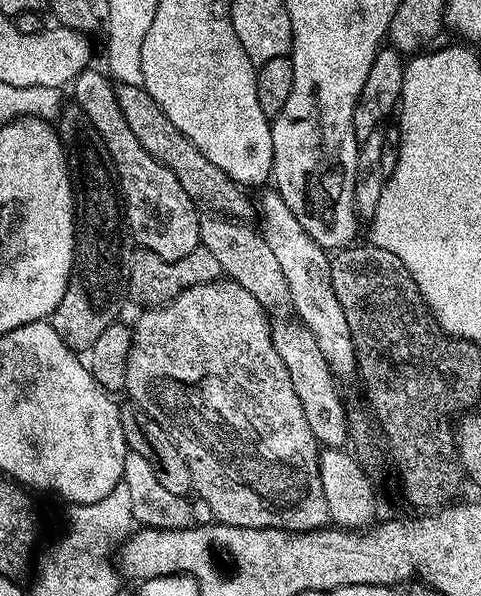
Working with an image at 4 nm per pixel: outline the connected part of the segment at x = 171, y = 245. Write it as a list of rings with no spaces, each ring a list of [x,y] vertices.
[[[96,67],[83,69],[75,81],[71,82],[71,100],[84,112],[86,119],[90,119],[94,131],[98,131],[98,135],[110,155],[112,166],[116,172],[116,184],[120,187],[127,232],[130,234],[131,240],[132,237],[136,240],[135,244],[139,248],[149,249],[154,255],[167,261],[183,259],[185,255],[190,255],[190,251],[201,248],[201,216],[198,214],[198,206],[195,201],[190,199],[190,195],[186,195],[186,191],[182,191],[182,183],[178,183],[178,179],[174,179],[174,175],[169,169],[162,167],[162,163],[155,161],[144,150],[142,143],[138,143],[138,139],[134,139],[134,131],[130,131],[130,127],[126,124],[126,119],[118,107],[113,82],[101,70],[100,73]]]

